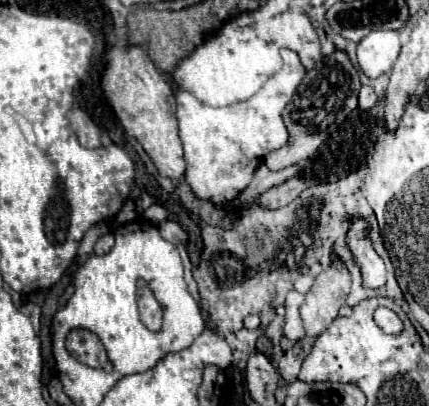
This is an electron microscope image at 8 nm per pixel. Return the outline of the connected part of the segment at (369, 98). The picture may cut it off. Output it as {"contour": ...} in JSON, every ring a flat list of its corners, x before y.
{"contour":[[363,87,363,89,359,91,359,107,367,111,367,109,371,109,375,103,377,103,375,91,373,91,371,87]]}

